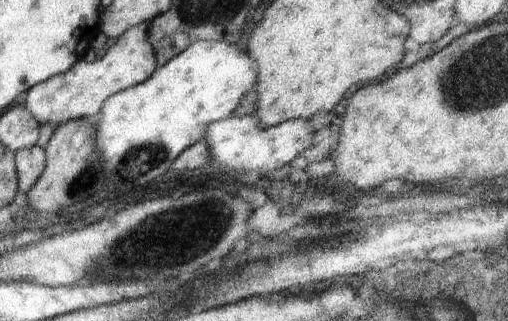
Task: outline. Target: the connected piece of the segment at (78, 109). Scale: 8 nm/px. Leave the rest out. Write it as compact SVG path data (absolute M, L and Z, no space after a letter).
M142 22L137 26L131 27L117 37L117 42L108 49L102 58L97 58L94 62L87 62L81 57L77 59L77 62L67 72L52 76L45 82L36 84L27 92L27 99L24 105L39 121L40 125L44 122L53 122L53 124L59 126L62 122L67 122L67 120L85 118L89 122L97 124L100 121L101 107L105 100L126 88L141 84L157 70L156 52L148 37L149 27L150 24L148 22Z

